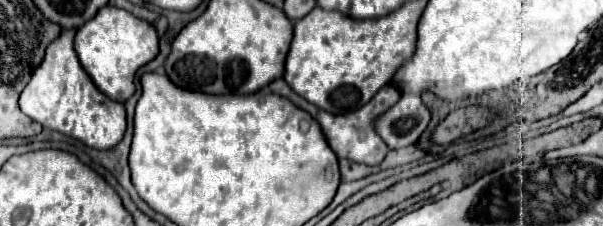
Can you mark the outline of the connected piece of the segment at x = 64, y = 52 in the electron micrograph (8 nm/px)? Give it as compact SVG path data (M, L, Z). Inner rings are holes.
M63 30L61 36L53 44L49 44L41 66L35 70L31 82L21 92L19 108L43 128L71 136L89 148L109 150L117 146L117 142L121 142L125 134L125 108L123 104L117 104L101 94L85 74L73 50L73 38L75 30Z

